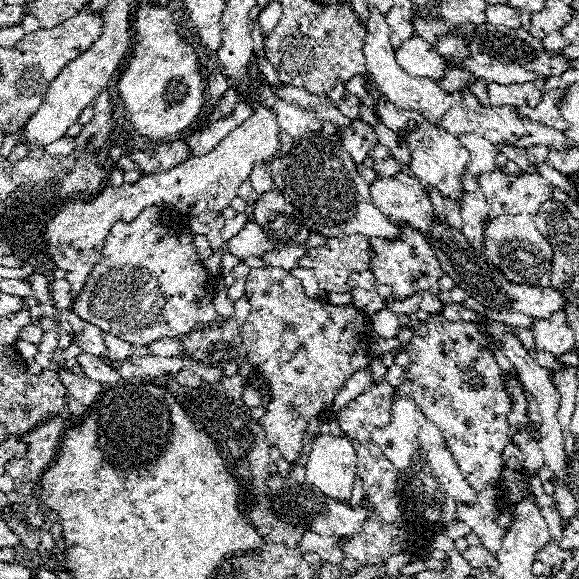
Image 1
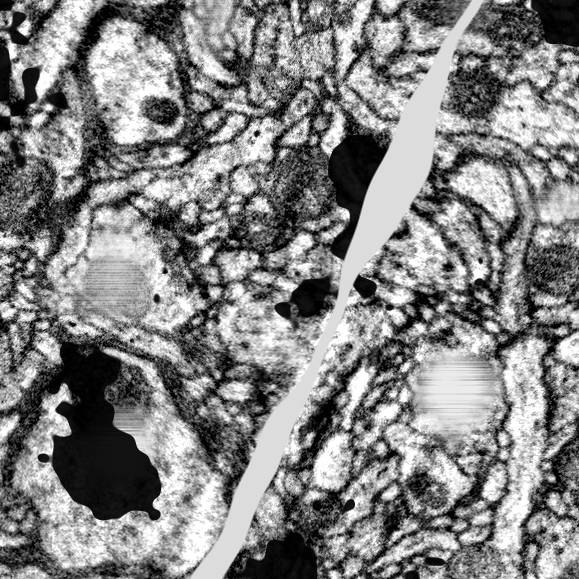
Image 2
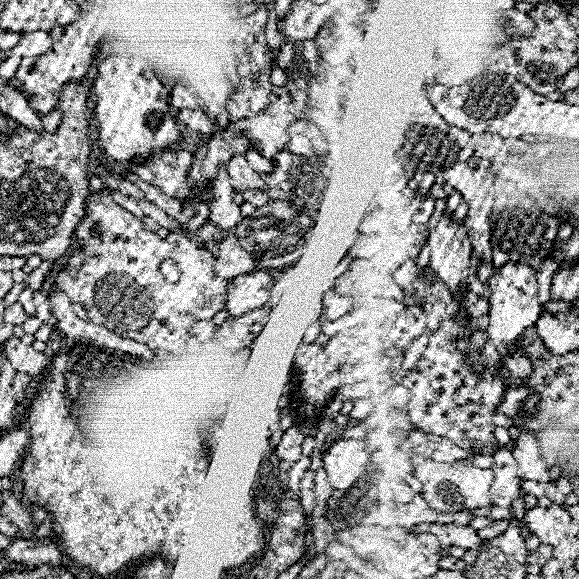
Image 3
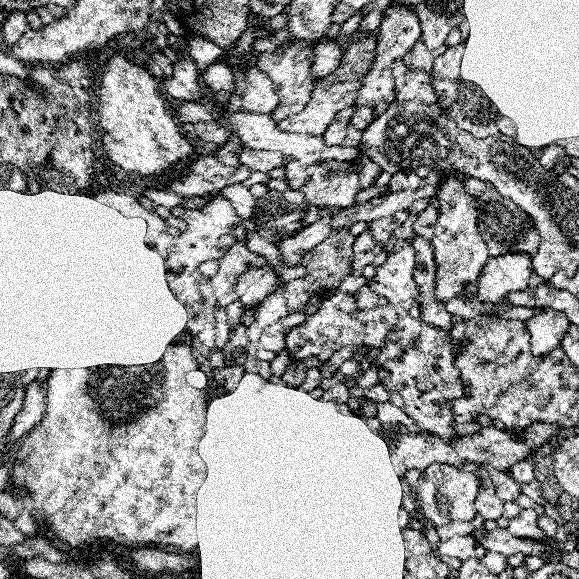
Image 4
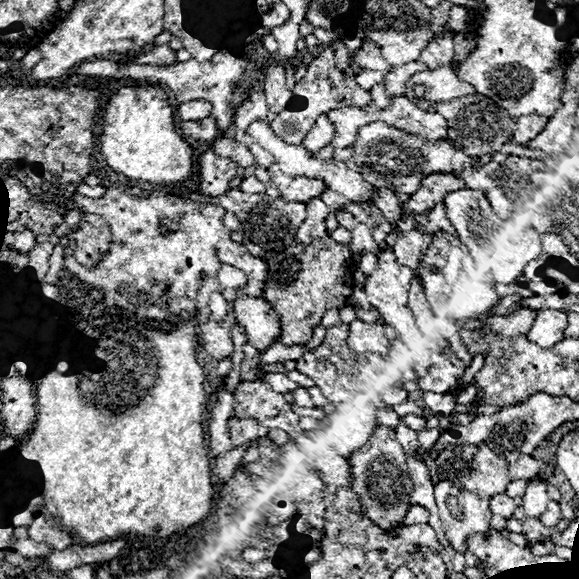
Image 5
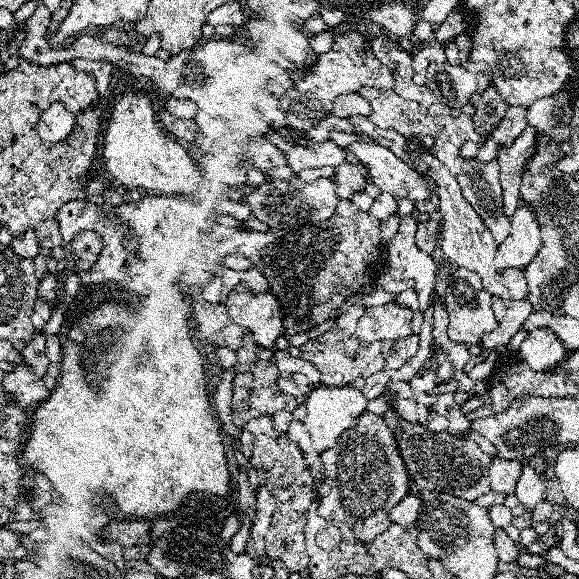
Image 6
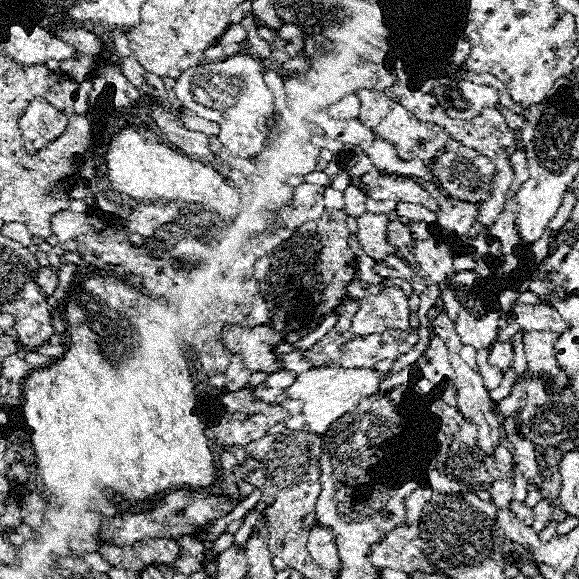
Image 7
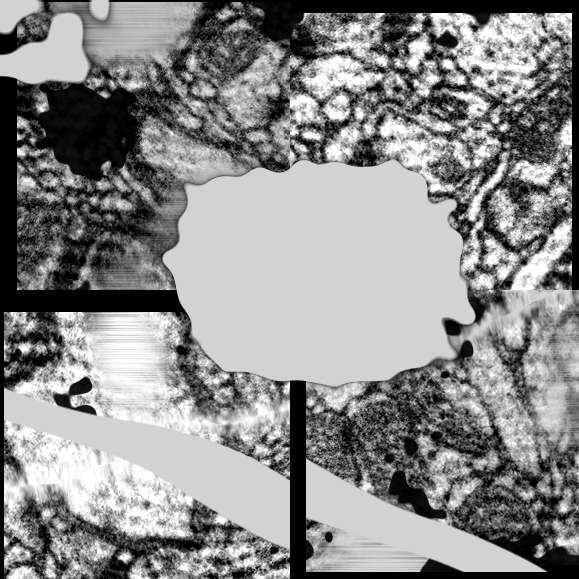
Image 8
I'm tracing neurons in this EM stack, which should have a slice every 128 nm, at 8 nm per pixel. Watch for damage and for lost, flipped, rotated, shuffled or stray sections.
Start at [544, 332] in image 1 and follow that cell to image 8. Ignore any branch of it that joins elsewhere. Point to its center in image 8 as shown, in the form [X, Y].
[577, 356]

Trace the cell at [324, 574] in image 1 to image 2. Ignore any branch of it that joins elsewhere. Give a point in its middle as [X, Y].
[335, 576]

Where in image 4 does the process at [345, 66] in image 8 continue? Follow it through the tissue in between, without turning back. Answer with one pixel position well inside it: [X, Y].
[337, 92]

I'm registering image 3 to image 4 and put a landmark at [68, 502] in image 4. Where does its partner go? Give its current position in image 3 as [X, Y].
[80, 507]

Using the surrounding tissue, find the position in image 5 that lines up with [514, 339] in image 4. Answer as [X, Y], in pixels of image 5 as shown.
[521, 328]

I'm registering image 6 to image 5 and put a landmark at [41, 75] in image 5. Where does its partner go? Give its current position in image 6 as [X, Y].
[52, 55]

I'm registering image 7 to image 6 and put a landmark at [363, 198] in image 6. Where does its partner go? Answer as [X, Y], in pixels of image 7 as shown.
[338, 203]

